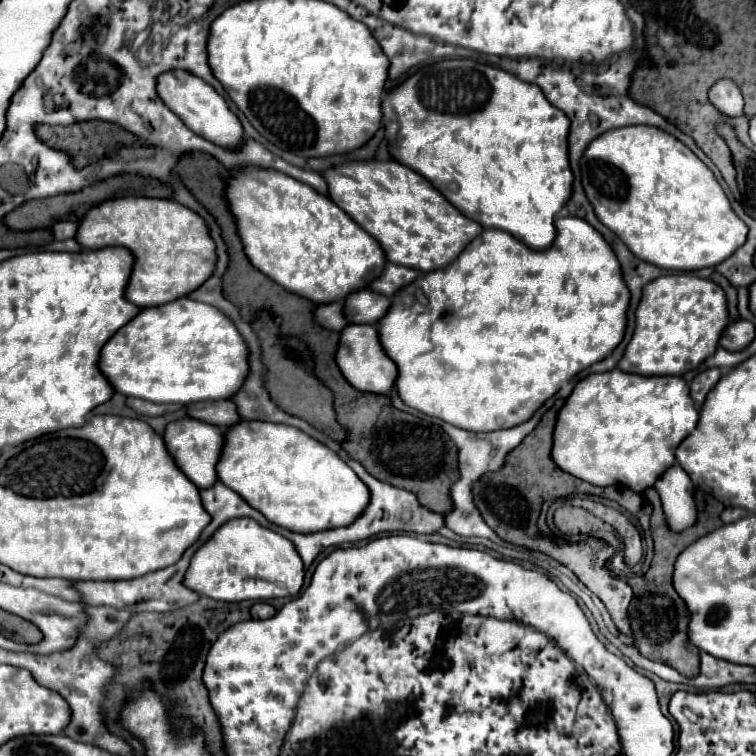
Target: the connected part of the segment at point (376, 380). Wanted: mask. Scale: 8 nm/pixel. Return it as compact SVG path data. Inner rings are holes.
M349 324L341 332L341 342L339 342L339 350L337 350L337 364L343 372L343 376L347 378L347 382L351 382L351 386L355 386L361 392L389 394L391 390L395 390L399 370L393 364L393 360L385 354L385 350L381 346L379 330L375 326Z

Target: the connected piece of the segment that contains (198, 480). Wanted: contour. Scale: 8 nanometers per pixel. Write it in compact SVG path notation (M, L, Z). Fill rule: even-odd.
M183 418L177 422L167 424L165 428L165 444L169 448L169 454L175 458L177 466L191 478L193 484L197 484L201 490L211 488L217 482L217 462L221 456L221 450L225 446L225 430L195 418Z

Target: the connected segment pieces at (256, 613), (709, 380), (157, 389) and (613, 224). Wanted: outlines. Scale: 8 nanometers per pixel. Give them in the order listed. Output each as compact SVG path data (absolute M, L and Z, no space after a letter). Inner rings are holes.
M257 602L251 606L251 616L253 618L269 618L275 614L275 608L271 604L265 604L265 602Z
M713 368L713 370L705 370L701 374L695 376L695 380L691 382L691 398L695 402L695 408L699 410L707 398L707 394L717 386L717 382L721 380L723 372Z
M179 298L165 306L143 308L137 318L123 326L103 348L99 360L101 372L111 380L117 392L159 404L195 404L205 400L233 398L249 376L249 346L239 330L215 306Z
M653 126L615 128L595 138L583 156L583 188L597 214L629 250L655 266L669 270L699 270L715 268L733 250L741 248L747 238L747 224L733 212L723 188L713 172L675 136Z

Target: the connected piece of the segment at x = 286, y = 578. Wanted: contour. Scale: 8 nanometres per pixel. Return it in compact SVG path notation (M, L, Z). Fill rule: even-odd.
M237 518L223 524L213 538L195 552L185 574L185 586L223 602L269 600L297 596L303 586L303 576L303 562L287 538L259 526L251 518Z

